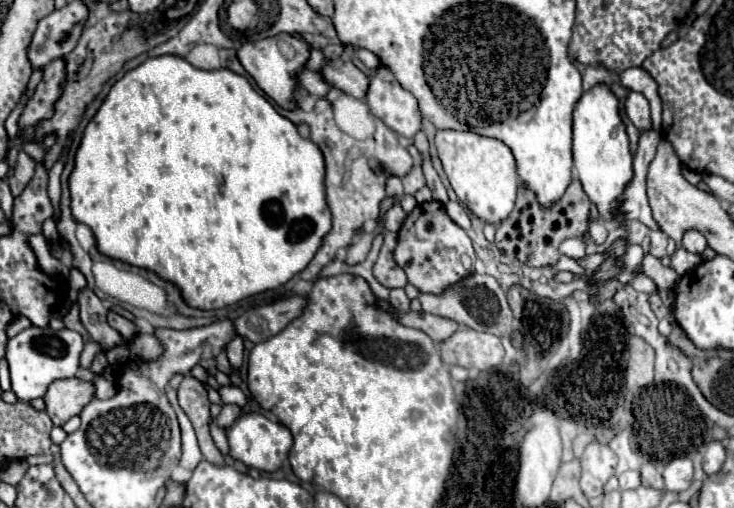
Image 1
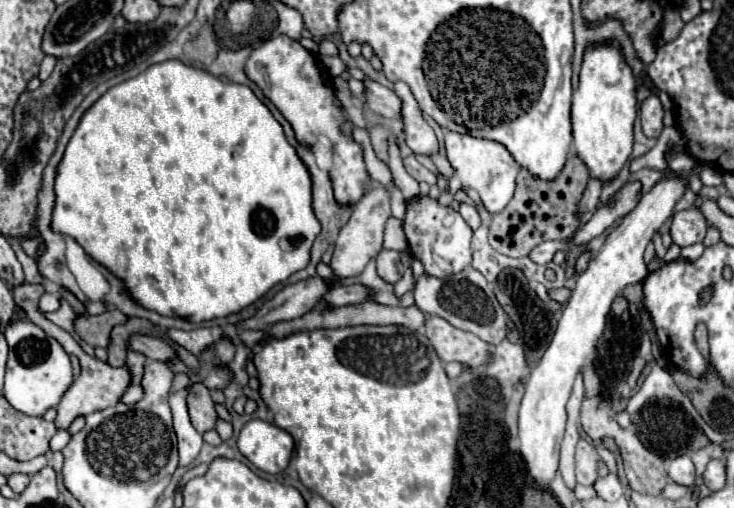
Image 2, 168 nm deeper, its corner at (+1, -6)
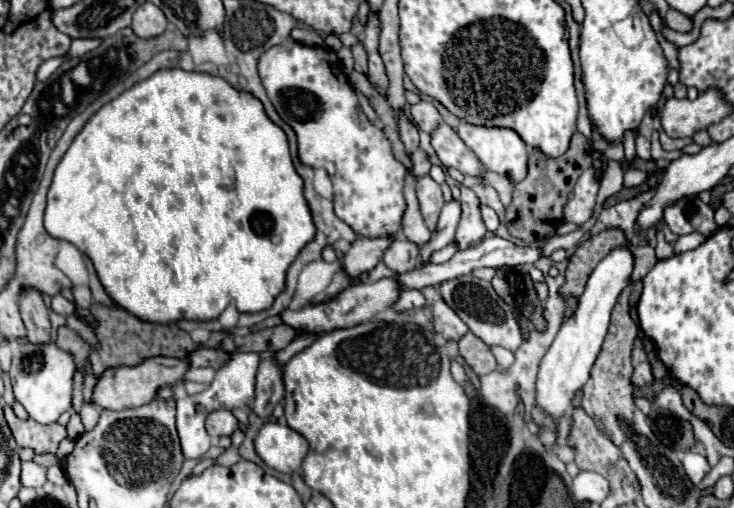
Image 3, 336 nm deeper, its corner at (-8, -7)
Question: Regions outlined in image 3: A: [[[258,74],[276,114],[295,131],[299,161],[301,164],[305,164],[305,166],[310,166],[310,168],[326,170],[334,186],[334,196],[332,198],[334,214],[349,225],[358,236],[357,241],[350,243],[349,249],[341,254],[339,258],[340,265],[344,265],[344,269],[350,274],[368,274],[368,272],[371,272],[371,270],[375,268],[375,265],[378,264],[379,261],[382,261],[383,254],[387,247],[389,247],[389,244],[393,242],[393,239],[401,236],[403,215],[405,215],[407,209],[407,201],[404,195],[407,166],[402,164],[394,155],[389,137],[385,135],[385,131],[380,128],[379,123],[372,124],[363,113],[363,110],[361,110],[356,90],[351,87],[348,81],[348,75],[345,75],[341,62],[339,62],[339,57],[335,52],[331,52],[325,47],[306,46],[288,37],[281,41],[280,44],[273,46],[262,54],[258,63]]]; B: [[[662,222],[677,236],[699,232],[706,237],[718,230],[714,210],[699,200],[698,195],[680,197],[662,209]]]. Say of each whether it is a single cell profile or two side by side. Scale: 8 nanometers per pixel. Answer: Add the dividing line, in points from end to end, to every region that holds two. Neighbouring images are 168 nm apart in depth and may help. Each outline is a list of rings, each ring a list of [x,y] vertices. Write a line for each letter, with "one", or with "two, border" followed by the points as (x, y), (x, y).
A: two, border (358, 237), (388, 236), (392, 239)
B: one

